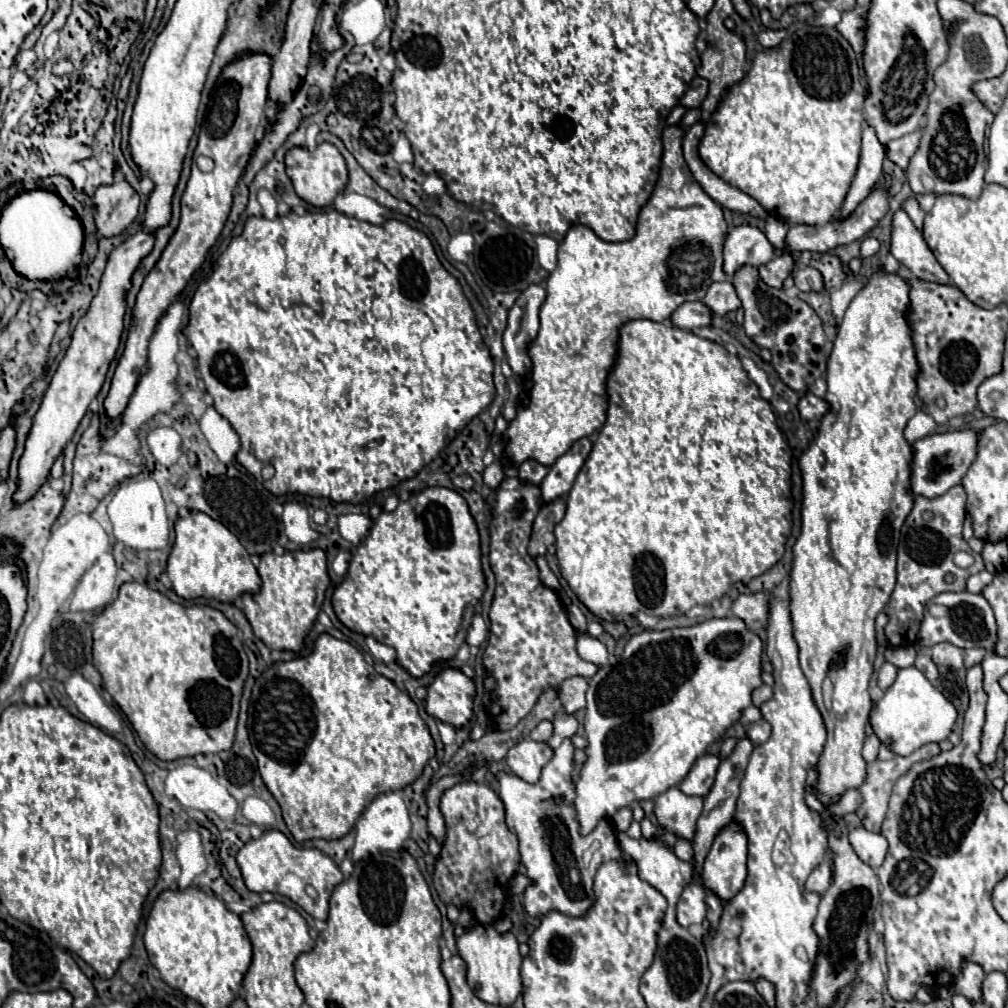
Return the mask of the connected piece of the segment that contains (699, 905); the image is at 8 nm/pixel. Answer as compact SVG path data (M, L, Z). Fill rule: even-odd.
M688 884L678 900L676 906L678 924L688 928L692 924L702 924L706 918L706 904L704 904L704 890L702 884Z

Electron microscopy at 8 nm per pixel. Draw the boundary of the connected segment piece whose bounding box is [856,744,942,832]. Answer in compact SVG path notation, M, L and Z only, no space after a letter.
M926 744L910 756L894 756L888 762L882 762L882 760L870 762L866 766L866 780L858 788L858 792L862 796L862 804L858 806L856 816L862 820L862 826L870 832L880 832L882 822L886 818L888 800L890 800L894 782L902 774L906 774L912 764L916 764L920 760L928 760L940 752L942 750L938 744Z

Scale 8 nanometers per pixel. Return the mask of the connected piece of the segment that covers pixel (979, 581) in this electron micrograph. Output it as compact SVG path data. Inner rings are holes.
M982 570L982 572L972 574L972 576L968 578L966 590L968 590L968 592L972 592L972 594L980 594L980 592L982 592L982 588L984 588L986 584L990 584L990 582L992 582L992 574L990 574L988 570Z

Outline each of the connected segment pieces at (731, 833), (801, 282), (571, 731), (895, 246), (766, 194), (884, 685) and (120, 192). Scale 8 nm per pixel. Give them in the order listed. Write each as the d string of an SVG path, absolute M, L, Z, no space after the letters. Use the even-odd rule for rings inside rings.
M732 820L714 838L702 868L702 884L716 892L722 900L732 898L746 878L748 836L740 822Z
M804 266L794 274L794 286L802 292L822 290L822 274L810 266Z
M564 712L556 714L556 716L554 716L554 734L552 734L552 738L548 740L548 746L550 746L550 748L560 746L560 742L562 742L564 738L570 738L570 736L576 734L576 728L578 728L578 722L576 722L574 716L568 716L568 714L564 714Z
M902 208L896 210L892 218L890 252L902 266L908 266L908 270L920 280L938 284L950 282L948 274L942 270L942 266L936 262L934 254L926 246L920 230L912 224L910 216Z
M804 24L804 26L798 26L796 34L790 34L784 42L780 42L780 46L762 50L754 56L752 66L744 76L744 82L736 82L736 86L732 86L732 90L728 90L728 94L724 94L724 98L720 100L720 106L716 108L716 114L712 114L712 118L708 120L706 132L704 132L700 146L698 146L698 152L700 152L700 158L704 160L704 164L716 176L720 176L730 186L742 190L744 194L756 198L768 214L774 214L774 216L778 216L790 224L816 224L816 226L820 226L820 224L830 222L840 212L842 202L844 202L848 188L852 184L852 178L856 174L858 156L860 156L862 124L864 124L862 102L864 102L864 84L862 84L862 78L858 72L856 52L852 50L850 42L836 28Z
M884 662L880 672L878 672L878 686L882 690L888 690L888 686L892 686L892 682L896 680L896 674L898 674L898 668L890 662Z
M126 180L112 186L100 186L94 194L94 222L100 238L112 238L134 222L140 206L140 196Z

